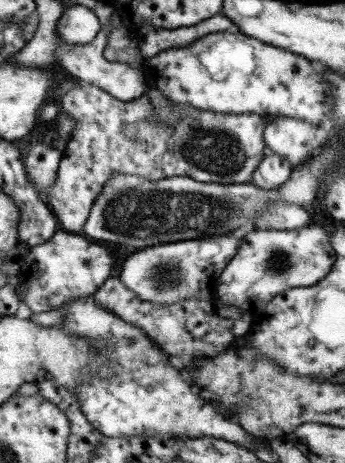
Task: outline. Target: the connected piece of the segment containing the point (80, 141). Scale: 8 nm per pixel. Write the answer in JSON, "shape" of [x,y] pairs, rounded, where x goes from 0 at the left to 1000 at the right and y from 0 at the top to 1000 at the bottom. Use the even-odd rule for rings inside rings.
{"shape":[[[426,177],[423,184],[423,199],[362,220],[325,212],[301,194],[281,192],[278,186],[255,179],[232,179],[177,207],[177,238],[214,259],[214,279],[188,309],[159,389],[136,419],[136,441],[165,471],[177,497],[212,505],[226,505],[238,497],[270,432],[287,423],[296,397],[310,393],[325,376],[383,376],[432,393],[490,382],[548,382],[571,393],[643,400],[725,393],[751,348],[774,328],[759,300],[771,268],[768,255],[725,242],[641,246],[493,220],[481,207],[470,207],[464,194],[443,190],[443,184],[429,186]],[[441,214],[472,214],[499,233],[499,263],[487,272],[464,268],[441,233]],[[368,270],[386,270],[397,279],[391,298],[365,298],[354,289],[354,281]]]}

